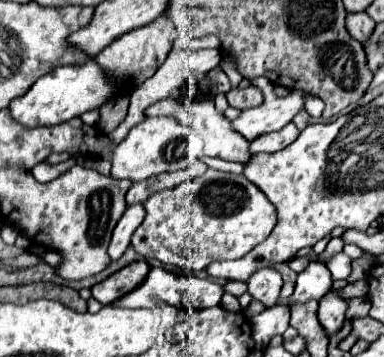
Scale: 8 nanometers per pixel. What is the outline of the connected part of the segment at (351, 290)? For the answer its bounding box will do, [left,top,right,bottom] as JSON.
[339,280,367,298]

